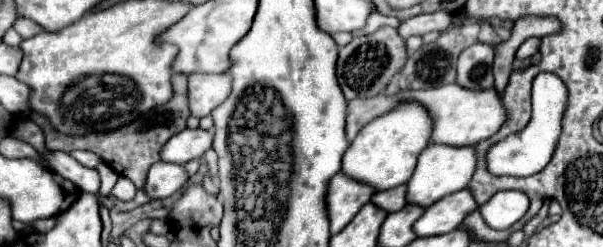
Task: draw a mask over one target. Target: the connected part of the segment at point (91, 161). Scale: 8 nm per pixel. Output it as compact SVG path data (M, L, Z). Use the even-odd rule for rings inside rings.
M79 150L79 152L71 152L71 156L87 168L97 168L101 164L101 158L97 158L97 154L93 154L93 152L81 152Z

